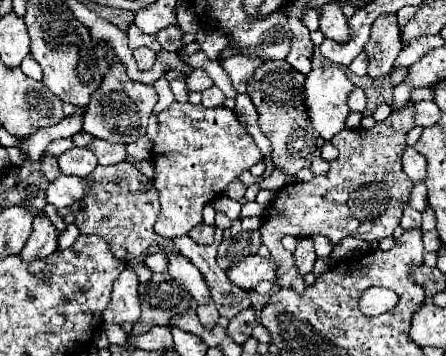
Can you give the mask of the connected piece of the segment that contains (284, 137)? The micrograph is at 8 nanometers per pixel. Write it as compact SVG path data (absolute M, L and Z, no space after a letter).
M267 60L259 70L255 70L255 76L251 82L247 82L247 94L251 96L257 112L259 112L259 128L263 134L271 140L271 156L273 164L283 168L289 174L289 182L295 180L295 174L301 168L311 166L315 158L321 154L323 138L311 128L309 120L309 110L305 100L305 74L295 70L289 62L285 60Z

